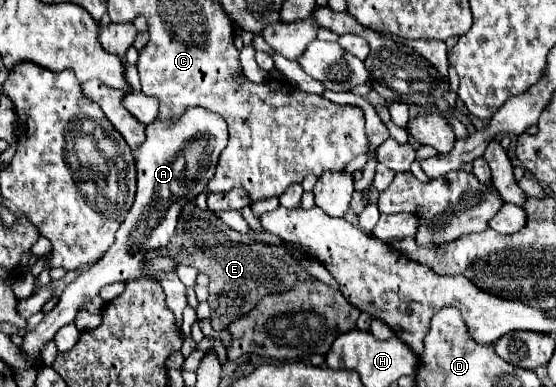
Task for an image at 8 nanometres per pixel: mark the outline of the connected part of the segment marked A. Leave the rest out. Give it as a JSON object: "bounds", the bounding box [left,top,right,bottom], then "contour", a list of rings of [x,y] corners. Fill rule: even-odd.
{"bounds":[22,108,228,362],"contour":[[[192,108],[188,114],[172,120],[154,120],[146,126],[146,138],[134,152],[136,158],[136,170],[138,170],[138,190],[134,204],[130,212],[126,214],[126,220],[116,232],[116,242],[108,248],[108,252],[98,260],[94,266],[90,266],[86,272],[80,272],[76,280],[72,280],[64,292],[58,298],[58,304],[44,314],[44,320],[24,336],[22,350],[36,362],[40,356],[40,348],[46,340],[54,338],[54,334],[70,324],[78,310],[88,310],[92,314],[102,314],[104,302],[98,292],[106,284],[122,282],[128,278],[136,278],[142,272],[142,258],[144,248],[158,248],[170,242],[174,236],[178,214],[184,202],[194,200],[196,194],[204,192],[204,186],[208,178],[212,178],[216,168],[216,158],[224,150],[228,142],[228,130],[226,122],[208,110]]]}

